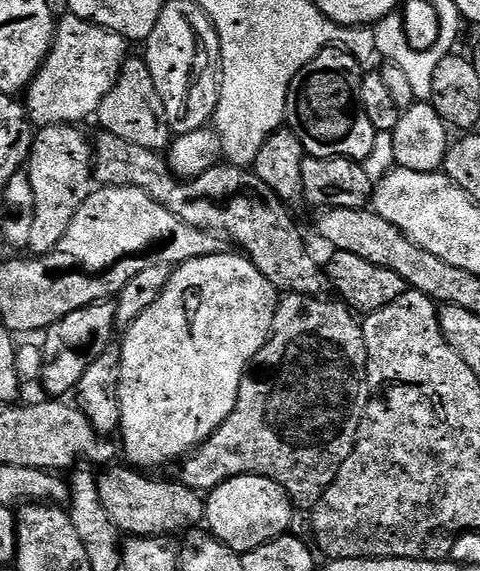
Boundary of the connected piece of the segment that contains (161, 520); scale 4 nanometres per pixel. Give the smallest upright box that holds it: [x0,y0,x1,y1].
[98,466,206,537]

